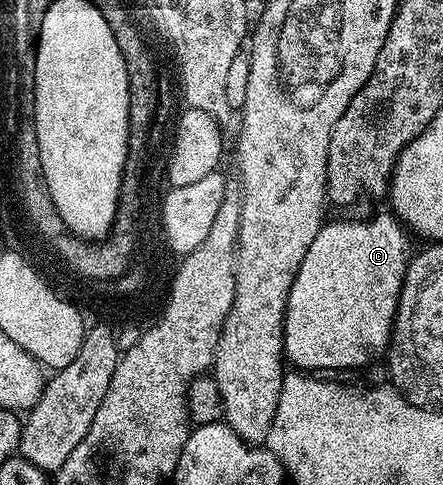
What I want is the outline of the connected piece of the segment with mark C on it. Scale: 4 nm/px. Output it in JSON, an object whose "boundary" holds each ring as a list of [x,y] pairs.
{"boundary":[[[393,214],[374,216],[371,220],[323,223],[316,238],[312,238],[312,246],[308,246],[300,262],[300,270],[294,275],[286,303],[286,320],[282,323],[285,359],[289,363],[291,360],[295,369],[362,368],[389,349],[400,290],[412,255],[410,238],[412,239],[411,233]]]}

